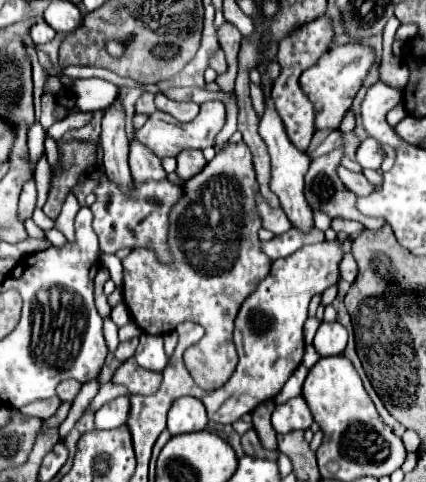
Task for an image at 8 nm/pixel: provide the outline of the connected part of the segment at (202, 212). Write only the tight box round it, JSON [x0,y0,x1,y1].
[122,143,272,391]

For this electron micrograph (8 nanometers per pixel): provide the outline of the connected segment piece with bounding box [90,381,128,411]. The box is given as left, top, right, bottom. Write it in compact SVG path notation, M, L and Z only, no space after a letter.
M108 381L108 383L104 383L104 385L100 387L100 391L98 391L98 395L94 397L94 401L92 401L90 407L92 407L94 411L98 411L104 403L108 403L108 401L120 397L120 395L128 395L128 389L122 387L122 385L116 385L114 381Z

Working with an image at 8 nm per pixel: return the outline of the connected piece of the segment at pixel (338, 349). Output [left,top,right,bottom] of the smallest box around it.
[314,321,348,357]

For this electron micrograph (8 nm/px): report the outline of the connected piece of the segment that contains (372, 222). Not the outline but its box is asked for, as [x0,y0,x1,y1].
[304,147,386,229]

